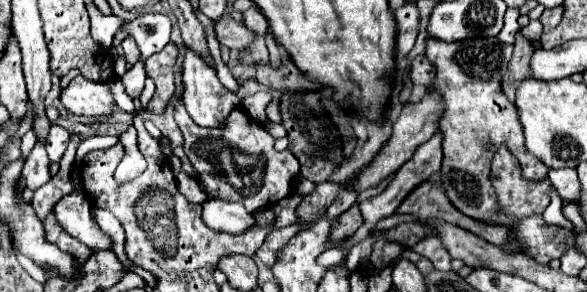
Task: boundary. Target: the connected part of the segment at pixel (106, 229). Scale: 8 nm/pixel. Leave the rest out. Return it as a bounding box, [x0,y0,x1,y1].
[96,208,128,262]

